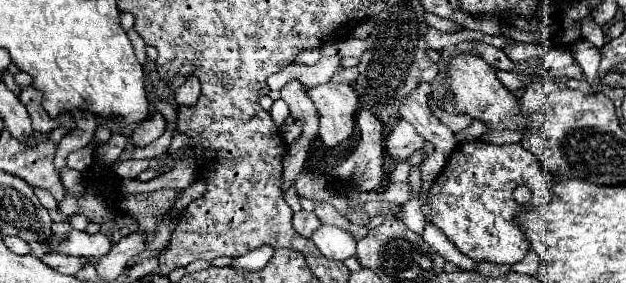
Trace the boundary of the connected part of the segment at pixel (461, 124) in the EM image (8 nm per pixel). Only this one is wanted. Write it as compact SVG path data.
M434 106L432 108L434 110L434 116L444 124L444 126L448 126L452 132L462 132L464 128L468 128L470 126L470 116L466 116L466 114L450 114L450 112L444 112L442 108L438 108L438 106Z

